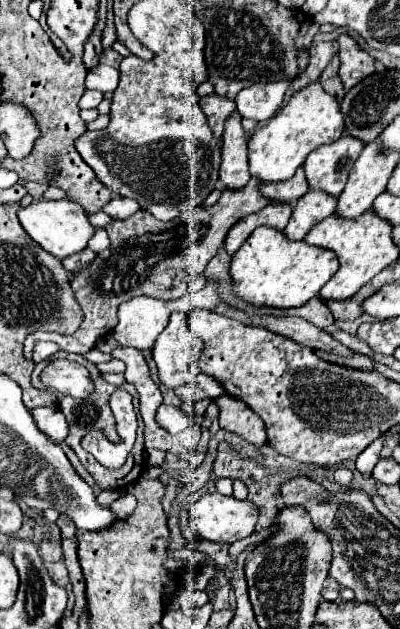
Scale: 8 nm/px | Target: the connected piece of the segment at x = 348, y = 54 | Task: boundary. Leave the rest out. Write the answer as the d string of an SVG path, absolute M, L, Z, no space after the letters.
M341 34L337 42L339 42L339 60L341 60L339 76L343 80L343 86L351 90L363 78L375 74L375 60L365 50L361 50L357 42L347 34Z

